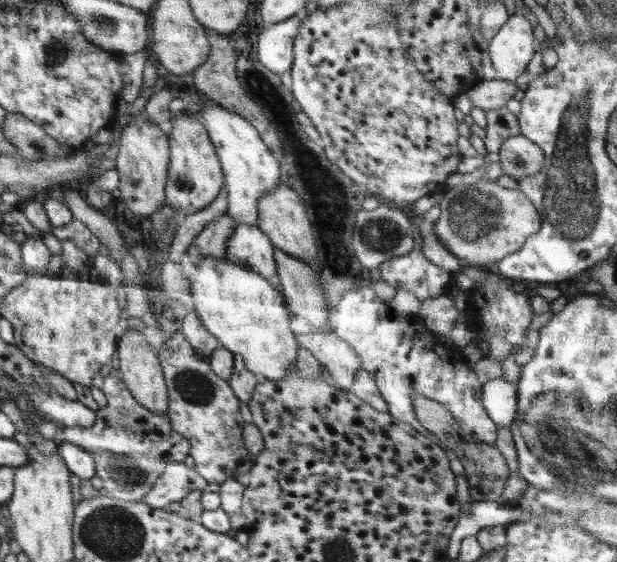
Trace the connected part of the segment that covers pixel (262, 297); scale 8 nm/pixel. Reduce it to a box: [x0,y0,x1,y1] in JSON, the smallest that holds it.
[190,255,299,380]

